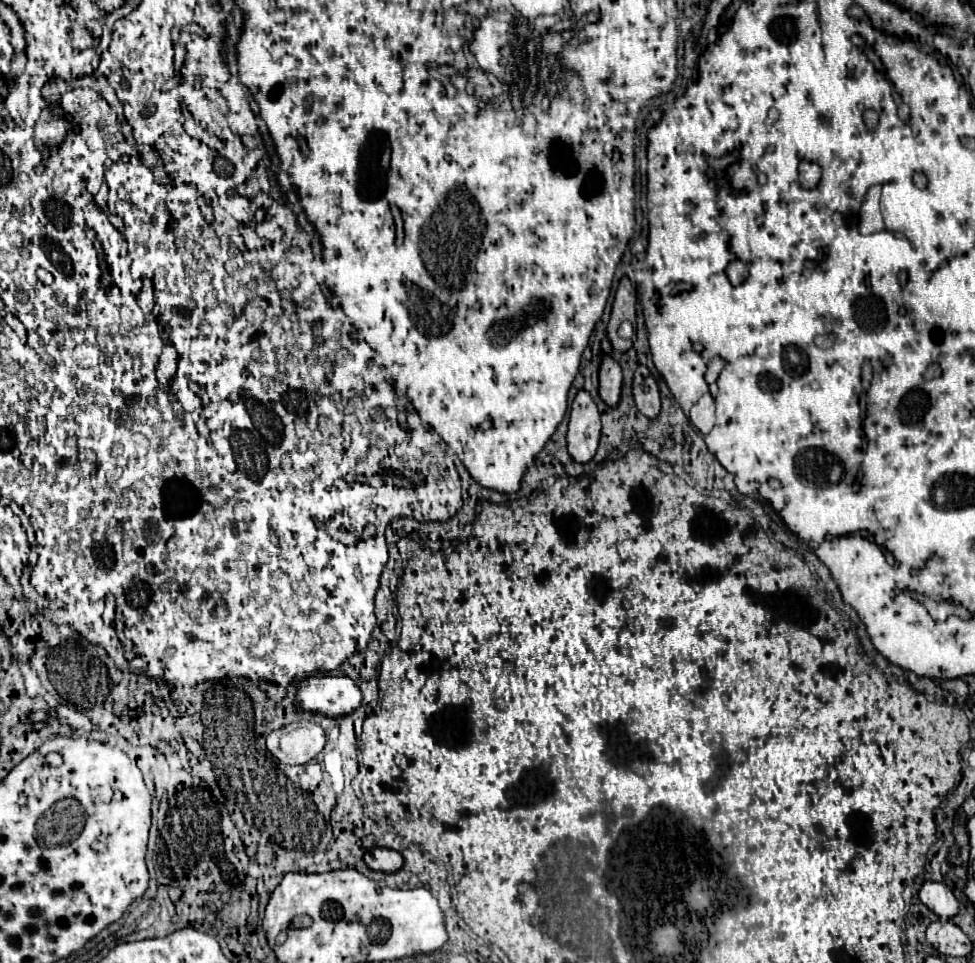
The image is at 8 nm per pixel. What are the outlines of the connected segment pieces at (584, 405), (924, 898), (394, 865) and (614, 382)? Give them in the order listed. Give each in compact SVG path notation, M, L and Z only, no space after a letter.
M579 391L571 403L567 443L569 453L577 463L587 463L593 459L601 435L601 421L595 401L587 391Z
M923 881L919 889L919 901L941 919L949 919L959 911L959 901L955 899L953 891L945 883Z
M373 847L371 851L365 853L365 863L373 871L385 871L393 873L403 867L403 857L399 851L385 849L385 847Z
M603 357L599 367L599 395L609 405L615 407L621 395L621 367L613 357Z

